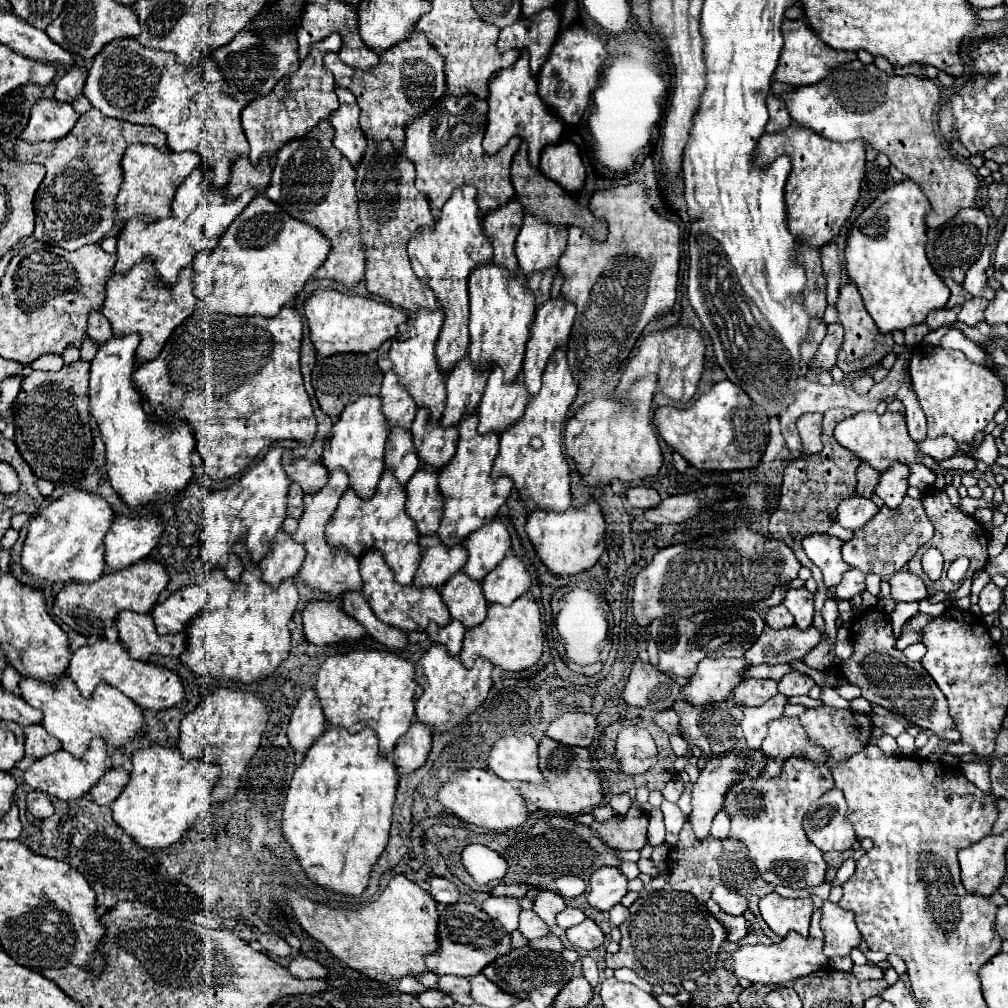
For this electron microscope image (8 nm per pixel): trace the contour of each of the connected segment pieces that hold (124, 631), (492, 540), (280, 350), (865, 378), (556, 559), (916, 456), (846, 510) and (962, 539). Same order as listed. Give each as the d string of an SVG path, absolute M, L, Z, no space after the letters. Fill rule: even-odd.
M132 610L120 612L114 622L120 640L128 646L132 658L148 660L152 654L162 656L180 656L186 648L186 634L168 634L160 636L154 628L154 620L150 614L138 614Z
M500 518L484 524L472 532L464 542L468 548L468 562L464 572L474 580L482 580L510 550L510 534Z
M284 306L278 316L226 316L204 314L186 318L168 338L162 352L148 362L138 364L134 372L136 388L150 402L160 420L164 412L184 416L192 428L196 446L208 468L210 478L222 480L242 472L254 456L276 440L302 440L310 444L316 436L316 416L304 390L300 374L302 318L292 306Z
M862 374L862 376L856 376L856 378L852 380L852 390L854 390L856 394L866 394L866 392L872 388L872 384L874 384L872 376Z
M590 502L580 508L568 508L564 512L532 510L528 516L526 534L534 544L540 560L556 576L568 576L588 570L598 562L604 548L604 528L604 516L598 502Z
M858 412L856 416L842 420L834 428L834 438L838 440L838 444L842 444L850 452L854 452L860 462L870 464L878 472L884 472L884 468L888 468L890 462L894 462L894 460L898 460L902 464L910 464L910 462L930 464L928 458L918 452L918 444L908 436L906 420L904 420L902 412L886 412L882 416L876 412Z
M850 496L838 504L836 522L840 522L844 528L858 530L876 514L876 510L878 510L878 506L872 500L860 498L860 496Z
M932 490L932 492L924 494L922 502L924 502L924 510L926 510L930 522L934 525L934 538L922 545L916 552L916 556L912 556L912 560L908 562L908 570L924 580L924 584L926 584L930 596L934 596L936 592L954 592L960 584L958 584L958 582L950 582L950 580L946 578L946 570L948 570L948 566L950 566L956 558L966 556L966 558L970 560L968 578L972 578L972 574L974 574L976 570L982 570L984 564L986 564L986 560L988 560L988 550L986 550L988 534L986 534L986 530L984 530L984 526L982 526L980 522L976 522L972 516L962 514L962 512L950 502L948 494L942 492L942 490ZM929 548L940 550L942 556L944 556L944 572L942 572L942 576L940 576L936 582L932 582L932 580L924 574L924 570L922 570L922 562L920 562L920 560L922 560L922 554Z

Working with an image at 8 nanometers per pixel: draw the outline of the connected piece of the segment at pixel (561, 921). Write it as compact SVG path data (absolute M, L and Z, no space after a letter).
M564 908L558 916L556 916L556 924L564 930L568 930L570 926L576 926L584 920L584 911L578 910L578 908Z

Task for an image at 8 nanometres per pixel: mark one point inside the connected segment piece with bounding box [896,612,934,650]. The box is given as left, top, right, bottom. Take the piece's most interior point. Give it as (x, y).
(911, 632)

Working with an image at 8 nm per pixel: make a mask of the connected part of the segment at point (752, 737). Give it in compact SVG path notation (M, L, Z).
M776 694L774 698L770 698L766 704L758 706L758 708L744 708L744 720L742 720L742 730L744 730L744 738L750 750L760 750L760 744L768 732L768 724L776 718L782 716L786 704L786 696Z

